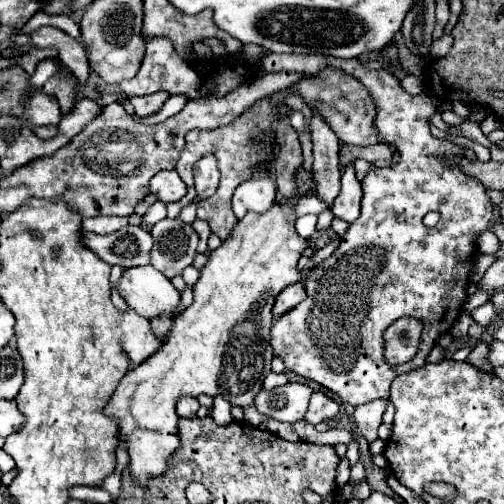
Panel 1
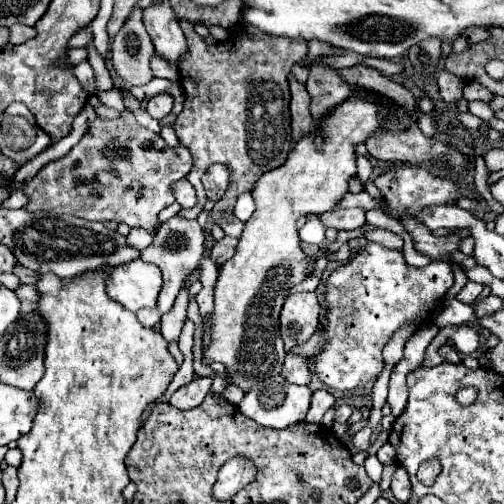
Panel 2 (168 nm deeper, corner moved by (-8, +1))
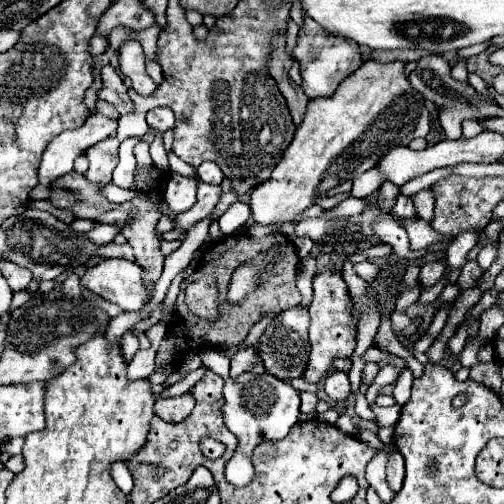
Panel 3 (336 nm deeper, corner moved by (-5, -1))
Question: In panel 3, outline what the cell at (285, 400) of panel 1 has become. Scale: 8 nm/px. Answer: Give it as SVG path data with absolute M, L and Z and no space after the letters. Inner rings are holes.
M243 372L237 378L227 378L223 388L225 406L225 426L237 436L239 448L235 456L225 466L225 480L233 486L247 486L255 478L255 470L251 462L253 448L263 440L281 440L287 436L289 428L299 422L299 392L285 380L277 380L273 374L253 374Z

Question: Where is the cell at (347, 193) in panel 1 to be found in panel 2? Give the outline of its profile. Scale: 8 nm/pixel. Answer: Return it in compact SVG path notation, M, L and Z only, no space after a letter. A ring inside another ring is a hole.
M362 208L332 210L332 212L320 214L320 222L326 228L334 228L334 230L356 230L366 224L364 214L366 214L366 210L362 210Z

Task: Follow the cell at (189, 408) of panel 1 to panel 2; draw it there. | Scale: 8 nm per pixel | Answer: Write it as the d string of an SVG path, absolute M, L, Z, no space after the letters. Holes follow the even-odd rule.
M196 378L188 386L182 386L180 390L176 390L170 398L170 404L178 410L196 408L202 404L204 396L210 392L210 386L212 386L212 378Z

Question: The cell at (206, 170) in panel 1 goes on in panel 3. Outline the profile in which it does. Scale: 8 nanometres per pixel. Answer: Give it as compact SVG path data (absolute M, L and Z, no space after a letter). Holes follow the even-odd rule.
M203 162L197 168L197 172L199 172L201 180L205 180L207 184L215 184L215 186L219 186L223 182L223 178L225 178L223 172L221 172L221 168L215 162Z

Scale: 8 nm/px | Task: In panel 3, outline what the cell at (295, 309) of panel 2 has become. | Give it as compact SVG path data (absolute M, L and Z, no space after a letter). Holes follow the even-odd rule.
M295 306L285 312L281 312L271 326L265 330L265 334L259 338L259 348L261 348L261 358L273 376L287 380L287 378L299 378L305 360L309 356L309 340L307 340L307 328L309 328L309 308L307 306Z

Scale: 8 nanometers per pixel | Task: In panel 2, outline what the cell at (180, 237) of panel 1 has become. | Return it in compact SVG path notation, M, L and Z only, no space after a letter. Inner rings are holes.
M174 216L172 220L164 222L160 226L160 230L156 232L152 244L140 252L140 258L144 262L152 262L152 264L156 264L162 270L164 286L162 286L162 292L158 296L160 314L166 314L166 312L172 310L174 300L178 296L178 290L182 286L182 280L192 270L198 268L198 260L202 258L202 252L204 252L204 234L202 234L202 228L198 224L198 220L186 220L182 216Z

